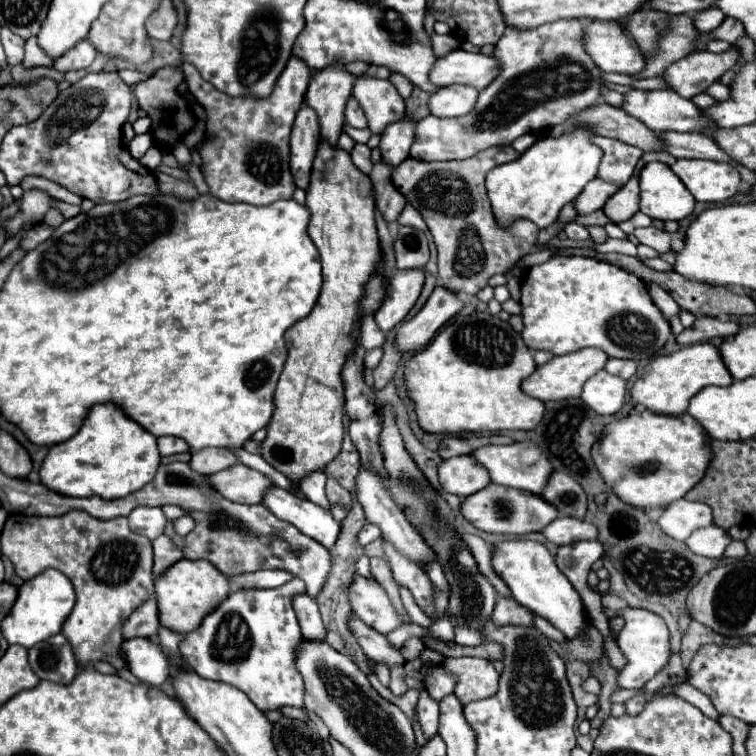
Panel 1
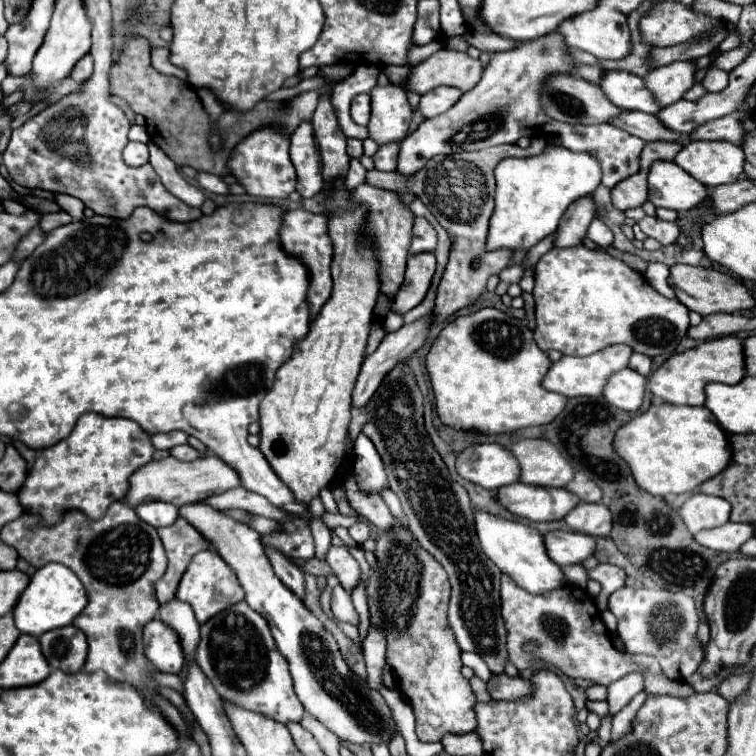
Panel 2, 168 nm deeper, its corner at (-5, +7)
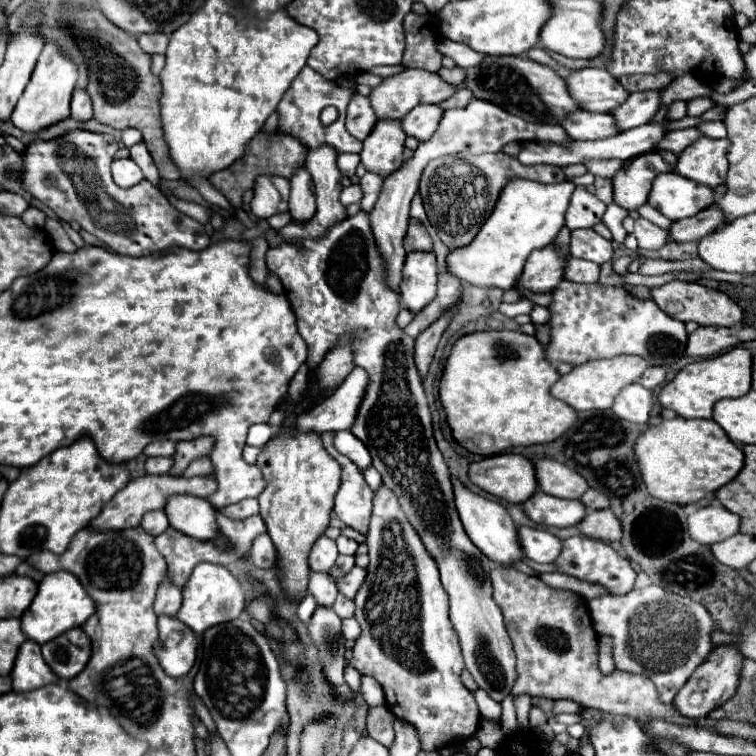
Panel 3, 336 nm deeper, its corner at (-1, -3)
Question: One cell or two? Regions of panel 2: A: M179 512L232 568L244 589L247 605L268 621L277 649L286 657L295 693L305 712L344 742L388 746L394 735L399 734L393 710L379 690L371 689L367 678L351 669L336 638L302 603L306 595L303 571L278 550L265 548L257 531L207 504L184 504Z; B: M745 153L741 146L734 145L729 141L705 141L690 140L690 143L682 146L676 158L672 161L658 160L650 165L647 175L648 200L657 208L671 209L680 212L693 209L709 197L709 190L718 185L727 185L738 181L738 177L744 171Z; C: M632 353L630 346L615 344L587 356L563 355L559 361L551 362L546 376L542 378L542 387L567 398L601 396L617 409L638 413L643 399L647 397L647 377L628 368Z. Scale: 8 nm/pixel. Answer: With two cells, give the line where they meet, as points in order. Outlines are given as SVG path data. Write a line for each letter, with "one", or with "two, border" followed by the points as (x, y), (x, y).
A: two, border (265, 548), (266, 558), (275, 576), (301, 600)
B: two, border (672, 160), (695, 180), (699, 180), (709, 189)
C: two, border (627, 367), (620, 368), (606, 380), (601, 390), (601, 395)

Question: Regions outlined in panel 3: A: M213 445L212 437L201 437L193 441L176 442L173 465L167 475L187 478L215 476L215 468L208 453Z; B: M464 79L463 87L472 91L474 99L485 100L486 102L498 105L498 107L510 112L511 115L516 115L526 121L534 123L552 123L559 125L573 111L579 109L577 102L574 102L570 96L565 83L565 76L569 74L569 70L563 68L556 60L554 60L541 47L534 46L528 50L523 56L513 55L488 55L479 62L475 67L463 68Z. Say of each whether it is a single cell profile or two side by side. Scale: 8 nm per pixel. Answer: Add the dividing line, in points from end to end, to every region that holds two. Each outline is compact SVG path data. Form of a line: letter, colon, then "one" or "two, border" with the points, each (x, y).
A: two, border (207, 456), (194, 460), (183, 471), (183, 475)
B: two, border (524, 55), (550, 66), (563, 77)

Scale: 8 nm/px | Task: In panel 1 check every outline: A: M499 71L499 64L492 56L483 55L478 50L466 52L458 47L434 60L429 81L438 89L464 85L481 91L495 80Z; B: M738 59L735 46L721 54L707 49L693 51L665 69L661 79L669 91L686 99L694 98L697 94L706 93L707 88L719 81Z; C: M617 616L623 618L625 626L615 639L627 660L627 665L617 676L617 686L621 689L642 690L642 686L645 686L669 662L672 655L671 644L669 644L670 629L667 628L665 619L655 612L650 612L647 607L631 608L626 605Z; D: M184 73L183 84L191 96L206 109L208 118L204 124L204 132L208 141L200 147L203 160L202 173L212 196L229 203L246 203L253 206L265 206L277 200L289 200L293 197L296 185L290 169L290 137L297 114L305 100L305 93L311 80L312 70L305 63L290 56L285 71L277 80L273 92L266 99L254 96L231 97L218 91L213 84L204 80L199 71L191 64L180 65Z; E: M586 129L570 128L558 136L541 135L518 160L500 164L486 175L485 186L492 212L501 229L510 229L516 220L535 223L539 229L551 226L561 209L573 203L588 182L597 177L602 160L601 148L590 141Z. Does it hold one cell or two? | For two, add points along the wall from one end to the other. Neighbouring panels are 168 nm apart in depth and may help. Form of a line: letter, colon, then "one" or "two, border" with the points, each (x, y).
A: one
B: one
C: one
D: one
E: one

